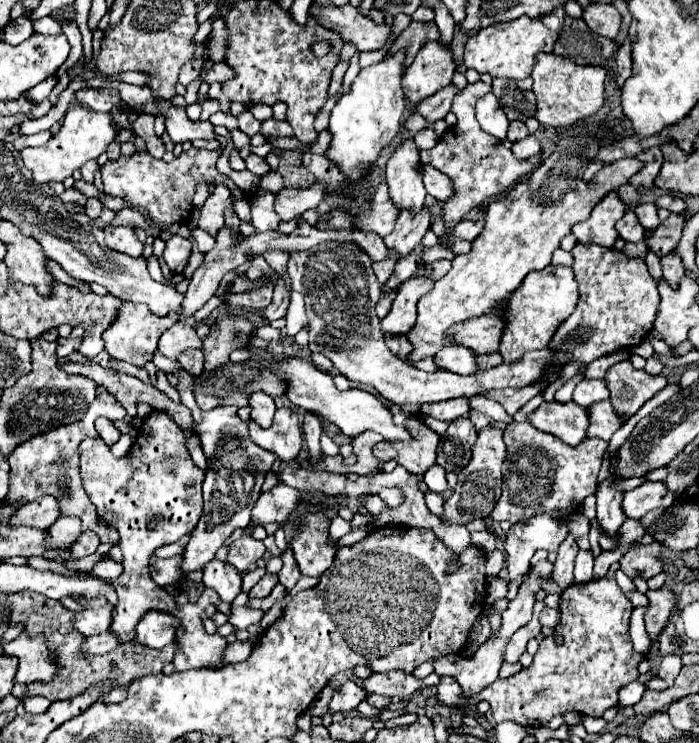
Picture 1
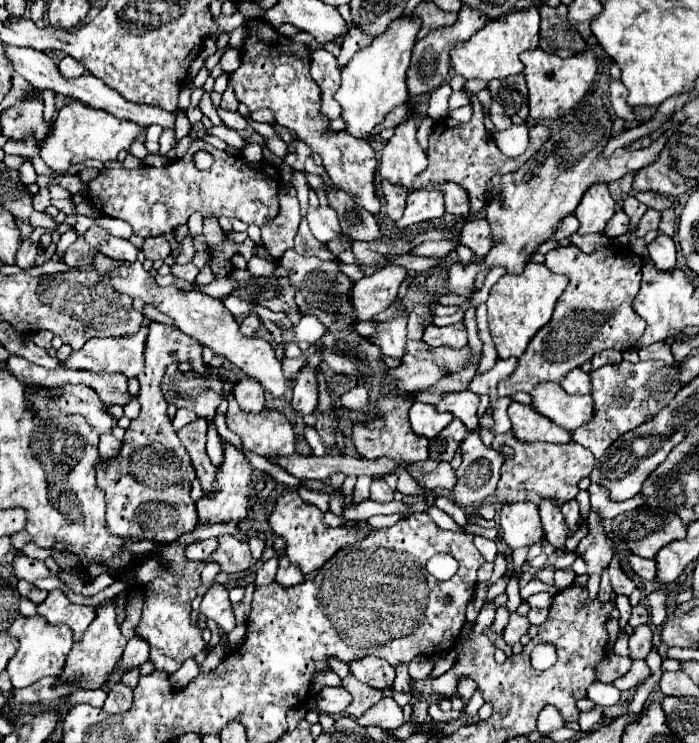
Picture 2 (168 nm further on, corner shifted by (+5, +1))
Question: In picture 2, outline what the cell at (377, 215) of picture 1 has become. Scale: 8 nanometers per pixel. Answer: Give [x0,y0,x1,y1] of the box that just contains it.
[381,180,409,220]

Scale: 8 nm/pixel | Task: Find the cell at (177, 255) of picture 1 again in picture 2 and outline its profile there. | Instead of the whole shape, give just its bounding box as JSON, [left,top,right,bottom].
[141,236,169,262]

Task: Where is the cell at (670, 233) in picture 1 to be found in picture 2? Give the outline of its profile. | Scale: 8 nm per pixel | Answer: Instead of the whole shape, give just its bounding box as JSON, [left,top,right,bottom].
[659,208,677,236]

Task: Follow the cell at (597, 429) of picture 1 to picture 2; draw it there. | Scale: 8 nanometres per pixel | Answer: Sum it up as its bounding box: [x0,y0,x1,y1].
[531,382,593,430]

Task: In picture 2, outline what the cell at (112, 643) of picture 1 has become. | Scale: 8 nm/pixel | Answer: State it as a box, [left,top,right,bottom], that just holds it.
[7,616,73,688]

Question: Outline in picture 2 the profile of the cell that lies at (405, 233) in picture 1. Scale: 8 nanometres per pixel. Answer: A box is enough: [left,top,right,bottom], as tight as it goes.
[397,190,445,228]

